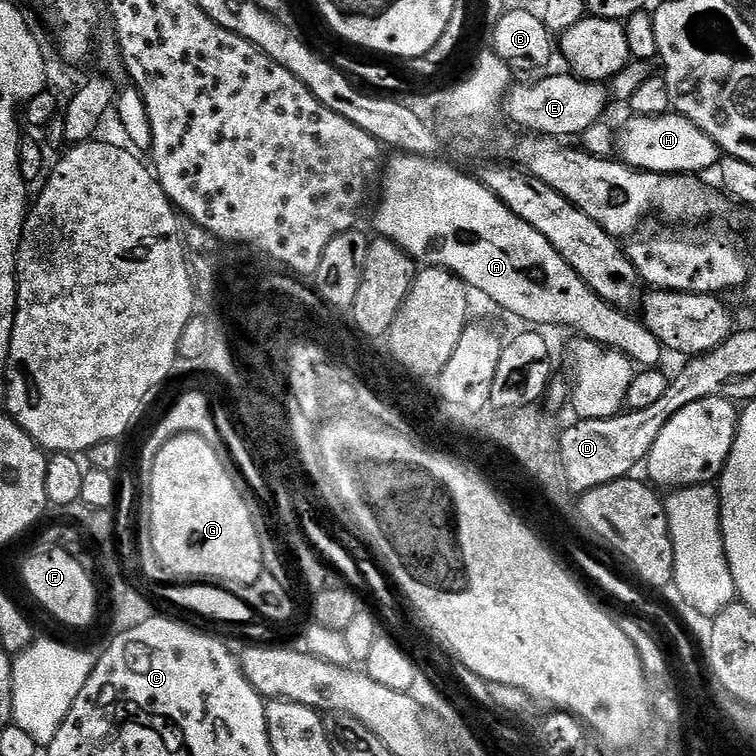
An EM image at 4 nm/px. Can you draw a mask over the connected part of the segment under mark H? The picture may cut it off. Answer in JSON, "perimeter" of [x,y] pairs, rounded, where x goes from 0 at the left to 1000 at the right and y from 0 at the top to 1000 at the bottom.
{"perimeter":[[[836,153],[832,160],[817,180],[817,206],[845,228],[931,230],[935,222],[946,224],[955,210],[952,194],[905,153]]]}

